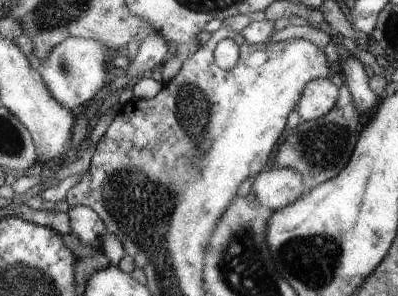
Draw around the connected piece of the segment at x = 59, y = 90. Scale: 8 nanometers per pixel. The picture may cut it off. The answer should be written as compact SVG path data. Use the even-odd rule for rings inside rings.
M71 36L65 38L58 46L55 46L51 53L41 62L40 70L47 87L55 99L69 108L71 111L81 107L89 99L103 89L107 81L105 71L105 57L107 57L107 45L99 39L85 39L83 37Z

